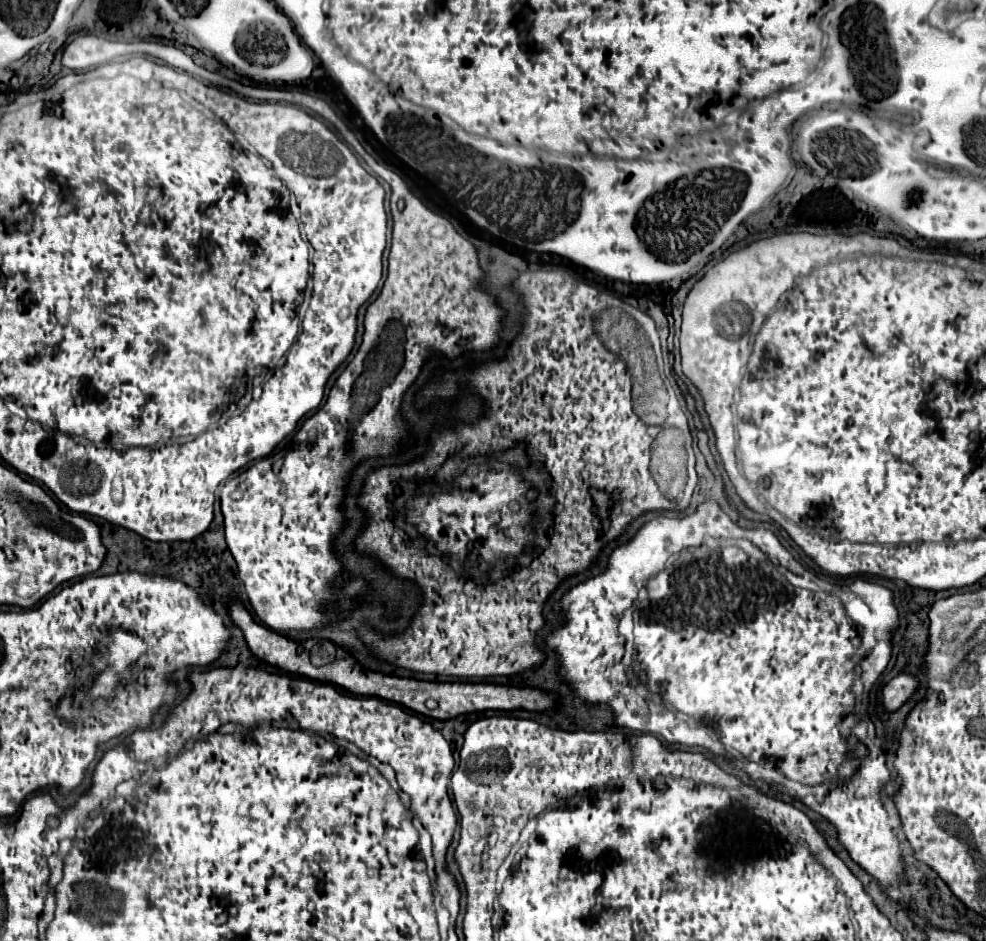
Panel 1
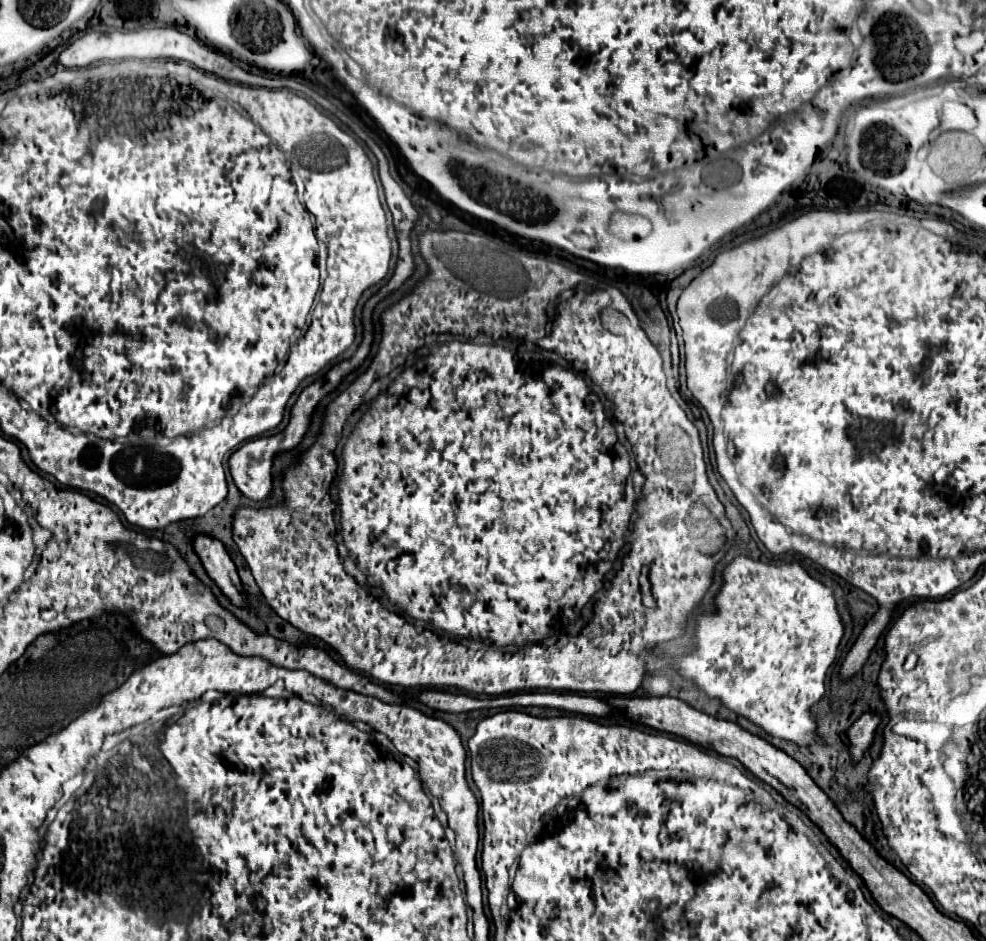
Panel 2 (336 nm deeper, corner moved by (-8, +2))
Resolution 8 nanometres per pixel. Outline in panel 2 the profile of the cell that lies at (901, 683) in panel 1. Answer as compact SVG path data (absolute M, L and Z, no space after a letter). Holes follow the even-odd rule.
M863 714L849 730L847 730L847 740L849 740L849 750L851 750L851 760L857 764L863 758L863 752L871 746L873 742L873 732L879 724L877 714Z

